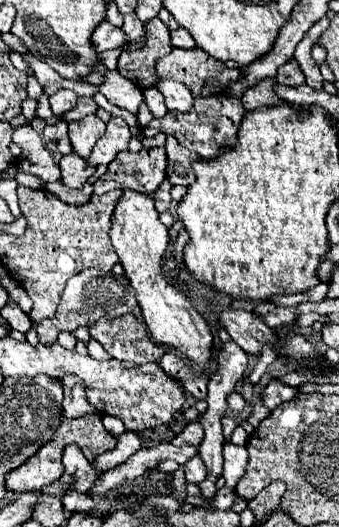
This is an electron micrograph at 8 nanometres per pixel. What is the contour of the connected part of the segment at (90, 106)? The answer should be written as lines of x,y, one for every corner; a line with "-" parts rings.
79,98
77,100
77,106
73,108
73,110
69,110
65,116
63,116
63,120
65,122
71,122
71,120
81,120
81,118
85,118
85,116
89,116
89,114
95,114
97,112
97,102
93,100
93,98

